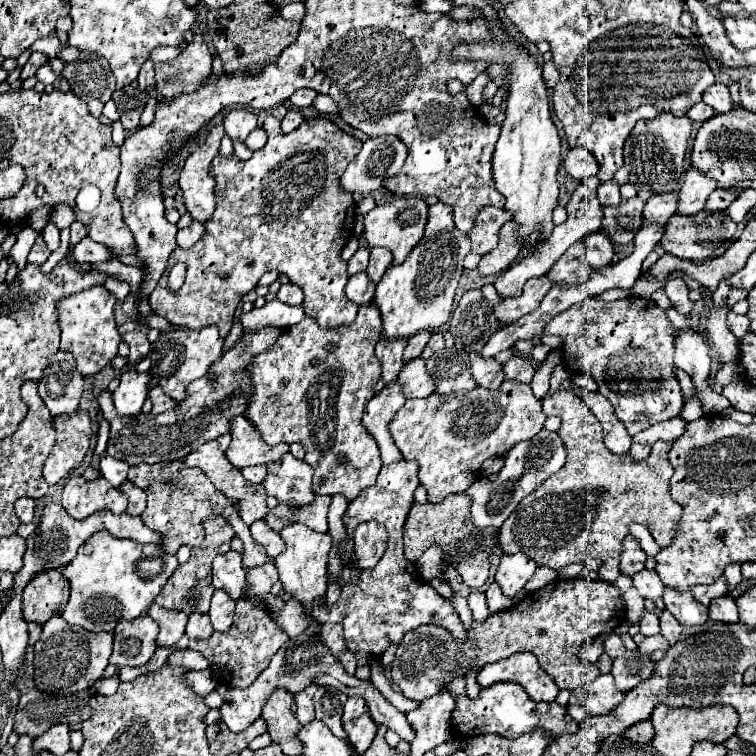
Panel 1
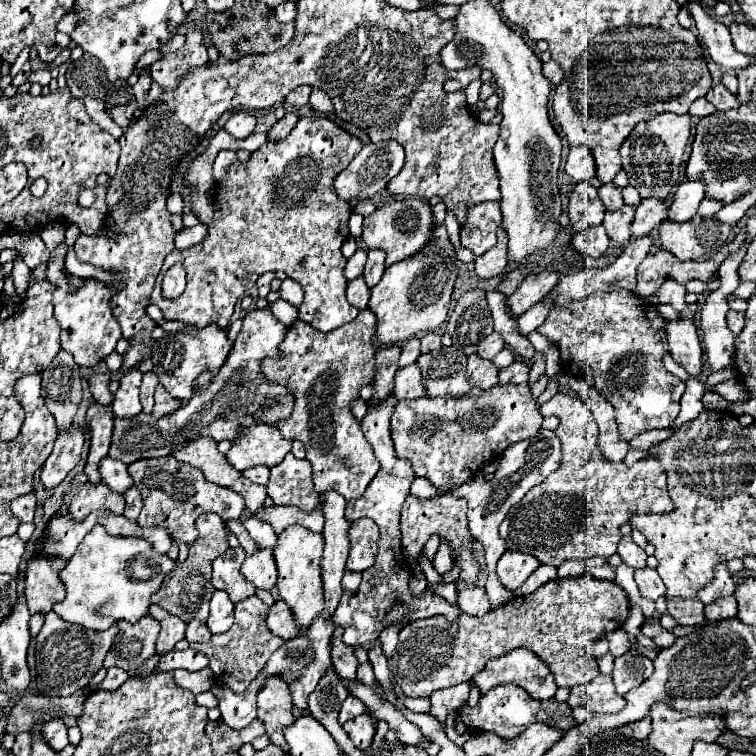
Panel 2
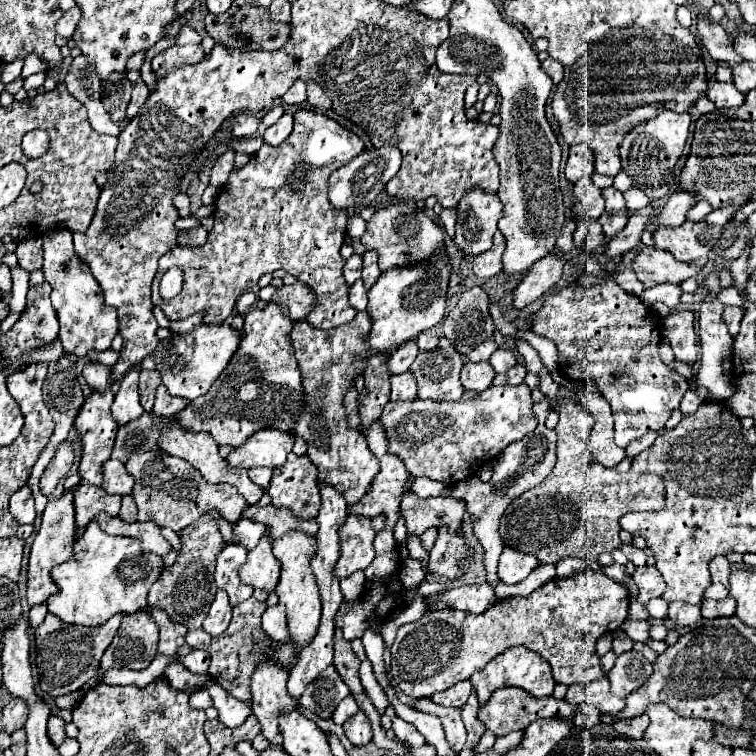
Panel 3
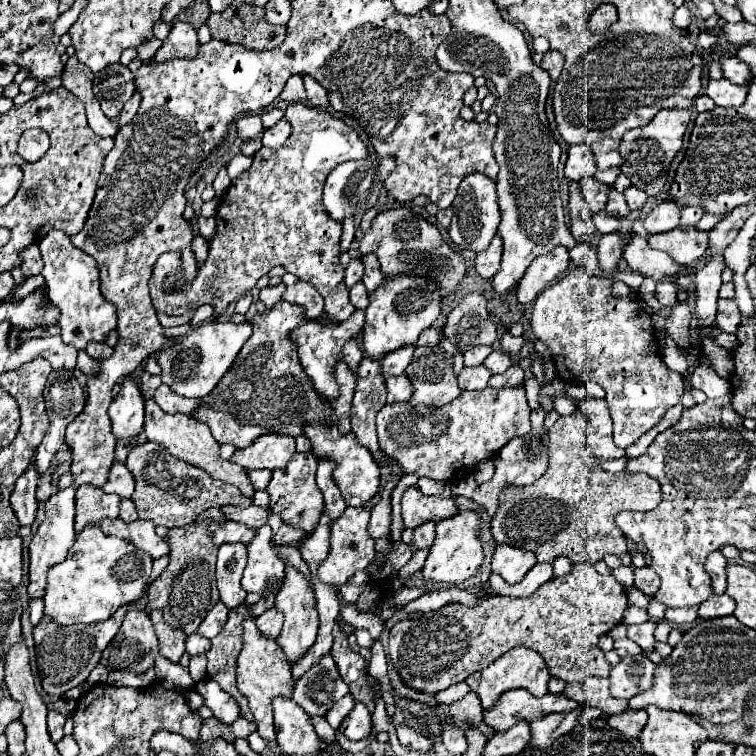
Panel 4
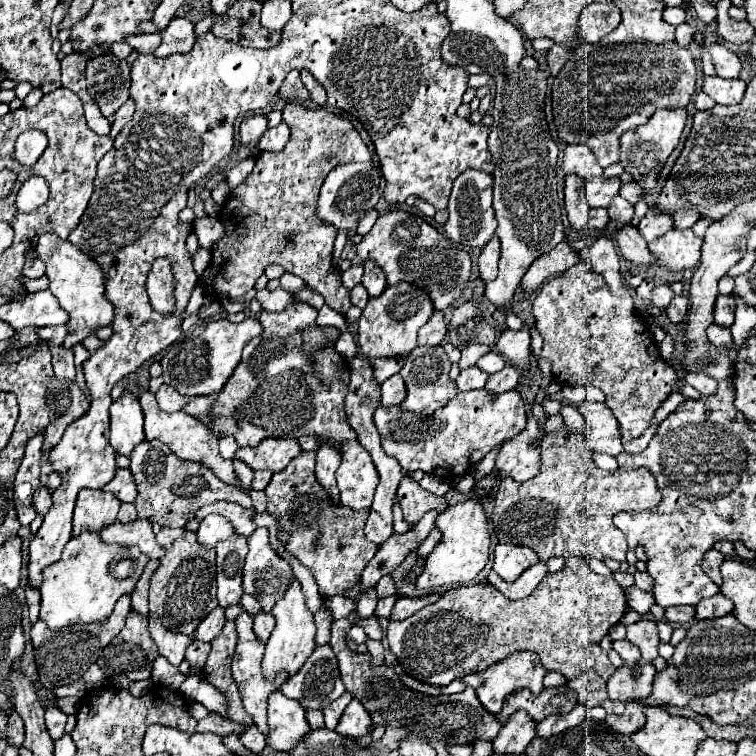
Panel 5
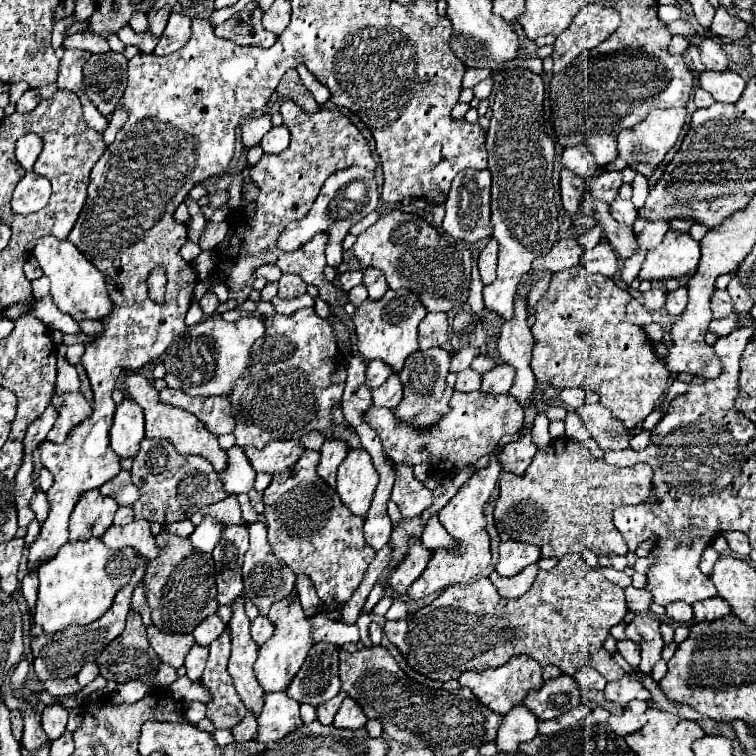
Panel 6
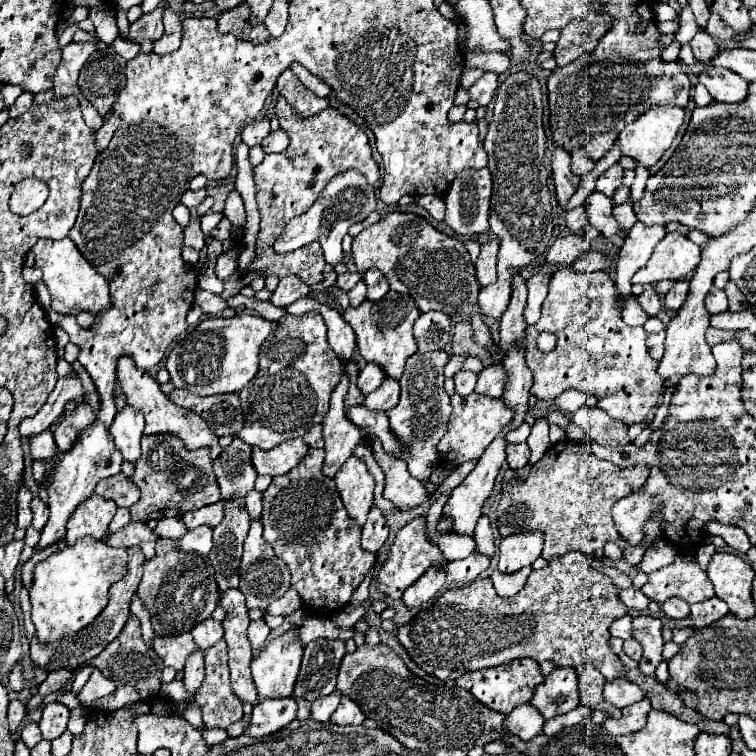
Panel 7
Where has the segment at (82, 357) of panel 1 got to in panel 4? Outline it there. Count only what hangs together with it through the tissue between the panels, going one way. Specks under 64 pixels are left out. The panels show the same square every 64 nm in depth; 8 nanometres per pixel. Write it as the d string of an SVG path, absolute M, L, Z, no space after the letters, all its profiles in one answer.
M52 230L40 240L40 252L44 260L42 276L46 278L48 298L60 310L58 326L62 342L76 350L86 350L88 342L106 342L108 334L116 328L116 308L100 294L98 268L92 256L72 246L70 236L60 230Z

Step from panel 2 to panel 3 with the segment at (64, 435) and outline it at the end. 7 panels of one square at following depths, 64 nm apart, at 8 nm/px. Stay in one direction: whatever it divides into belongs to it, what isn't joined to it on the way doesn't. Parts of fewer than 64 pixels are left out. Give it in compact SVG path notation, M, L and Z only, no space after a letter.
M64 440L58 444L58 450L52 458L52 462L48 464L48 468L44 470L42 478L40 478L40 488L46 496L50 496L54 492L54 488L58 486L58 482L68 474L68 470L74 464L74 448L70 440Z

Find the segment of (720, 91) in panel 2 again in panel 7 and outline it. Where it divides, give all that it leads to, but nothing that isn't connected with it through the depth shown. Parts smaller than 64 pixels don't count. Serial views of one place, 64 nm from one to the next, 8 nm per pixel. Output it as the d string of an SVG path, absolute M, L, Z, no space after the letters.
M706 68L698 80L716 102L740 102L748 92L748 82L728 68Z

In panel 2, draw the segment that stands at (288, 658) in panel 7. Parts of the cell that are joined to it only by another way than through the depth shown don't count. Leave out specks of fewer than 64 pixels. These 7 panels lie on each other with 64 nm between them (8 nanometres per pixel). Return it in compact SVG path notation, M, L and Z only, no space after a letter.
M290 526L278 536L278 546L274 550L274 560L278 566L278 590L280 598L290 604L296 622L302 626L302 632L310 628L314 618L324 608L324 588L320 576L320 558L324 550L324 538L318 534L310 534L302 526Z

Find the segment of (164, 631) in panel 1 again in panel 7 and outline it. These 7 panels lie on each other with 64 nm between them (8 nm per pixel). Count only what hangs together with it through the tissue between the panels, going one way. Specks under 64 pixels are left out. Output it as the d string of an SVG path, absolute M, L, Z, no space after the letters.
M190 634L156 636L152 640L152 650L156 650L156 654L164 660L166 666L172 666L174 670L182 670L188 654L196 650L196 644Z

